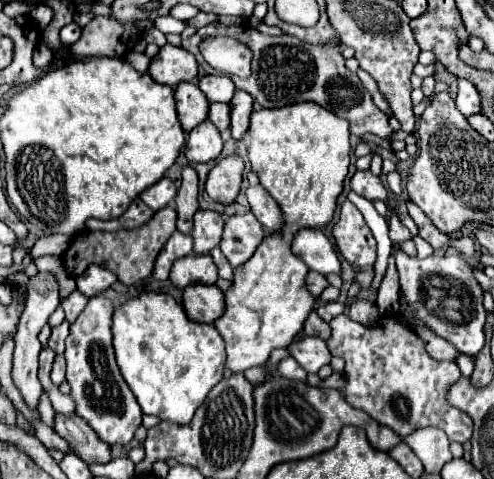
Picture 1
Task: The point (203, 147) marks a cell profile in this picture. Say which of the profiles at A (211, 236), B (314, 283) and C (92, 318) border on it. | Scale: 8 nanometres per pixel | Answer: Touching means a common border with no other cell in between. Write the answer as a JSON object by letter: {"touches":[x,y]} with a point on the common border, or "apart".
{"A":"apart","B":"apart","C":"apart"}

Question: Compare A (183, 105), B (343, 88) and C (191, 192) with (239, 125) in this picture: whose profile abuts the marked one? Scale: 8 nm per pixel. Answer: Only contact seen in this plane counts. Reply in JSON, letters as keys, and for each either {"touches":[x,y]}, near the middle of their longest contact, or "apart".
{"A":"apart","B":{"touches":[251,95]},"C":"apart"}

